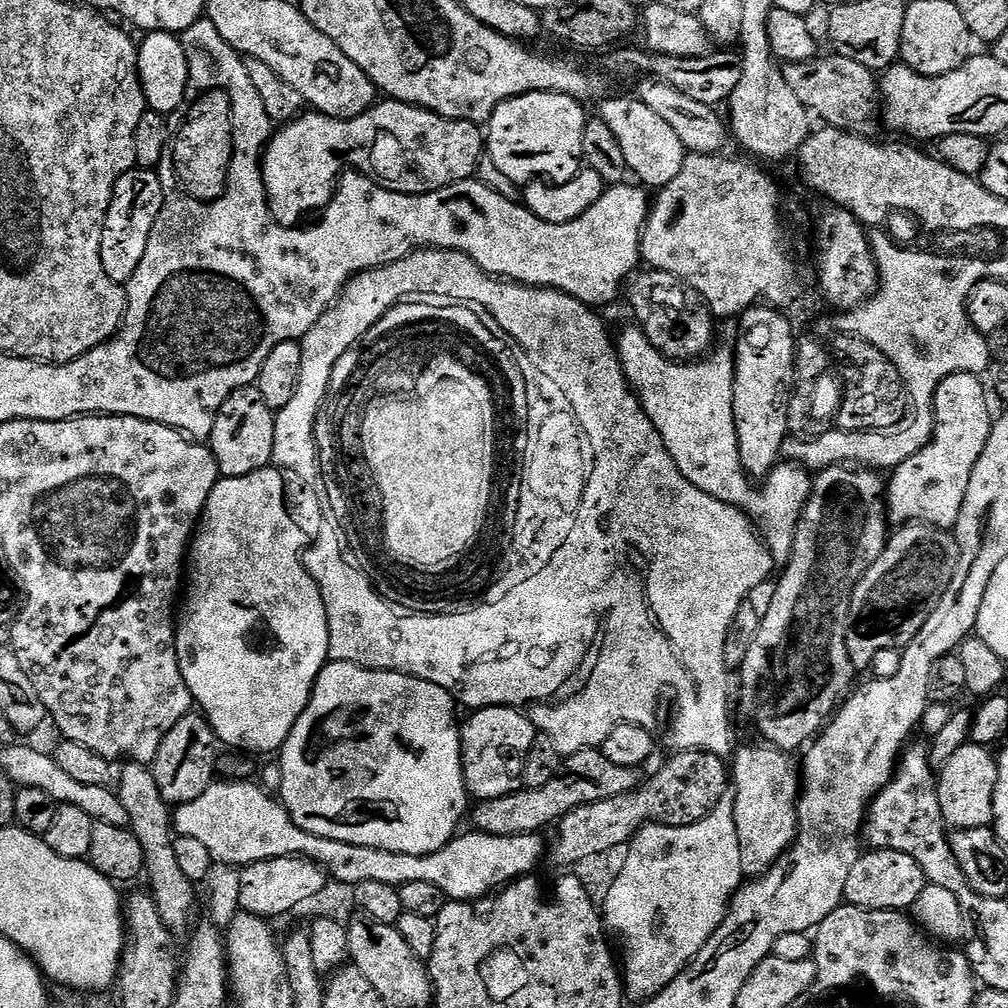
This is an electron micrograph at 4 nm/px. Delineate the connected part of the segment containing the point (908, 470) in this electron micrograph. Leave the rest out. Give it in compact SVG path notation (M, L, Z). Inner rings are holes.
M955 372L950 374L944 379L938 386L936 391L936 399L934 401L934 415L936 418L936 430L931 440L928 441L927 446L922 450L918 450L918 454L914 454L914 458L906 458L906 462L902 462L896 469L891 473L890 479L886 484L886 503L888 506L888 514L891 523L896 526L903 526L909 522L919 522L922 524L933 524L939 528L946 528L949 530L955 529L956 523L958 522L958 514L962 510L962 498L966 494L966 486L970 486L970 474L972 473L972 467L974 462L978 462L978 458L982 454L982 450L986 446L988 441L988 429L989 425L984 424L984 419L988 416L988 400L984 397L984 388L986 392L986 384L984 384L979 375L974 372Z

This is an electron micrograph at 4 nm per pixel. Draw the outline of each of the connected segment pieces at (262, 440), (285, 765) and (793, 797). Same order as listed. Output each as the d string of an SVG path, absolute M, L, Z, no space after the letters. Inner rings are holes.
M255 386L234 390L234 394L222 402L216 411L214 430L210 437L210 447L218 462L221 477L242 478L272 464L275 421L276 412L266 406L266 401Z
M331 661L318 674L312 696L302 714L294 722L284 747L278 753L280 759L280 793L278 799L288 816L302 830L315 836L330 838L334 842L346 842L354 846L370 846L374 850L390 850L394 854L429 856L442 850L457 835L460 819L465 819L470 804L468 789L464 787L464 761L460 755L460 728L452 713L454 698L434 682L420 680L401 672L378 672L374 668L363 668L350 662Z
M763 746L764 748L735 749L736 757L730 760L730 780L736 784L736 797L730 800L734 826L738 830L738 846L740 847L740 868L745 877L755 878L768 871L789 848L796 842L796 806L802 795L802 780L792 769L787 755L778 748Z

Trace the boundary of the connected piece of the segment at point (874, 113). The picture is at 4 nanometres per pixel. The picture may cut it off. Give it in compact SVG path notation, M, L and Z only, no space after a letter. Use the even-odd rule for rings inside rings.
M820 54L814 60L785 64L783 69L790 90L794 90L802 106L806 106L809 113L816 115L817 112L827 127L869 138L875 137L875 132L882 128L880 85L873 69L854 62L854 58L835 54Z

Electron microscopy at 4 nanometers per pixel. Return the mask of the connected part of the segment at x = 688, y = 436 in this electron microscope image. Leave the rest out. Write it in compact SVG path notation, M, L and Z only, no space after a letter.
M631 327L621 334L620 340L618 336L614 344L616 354L620 358L620 369L624 372L628 387L639 398L646 418L650 418L650 422L654 424L654 430L658 430L670 458L674 458L680 473L694 486L698 486L698 490L710 494L710 498L718 498L718 502L726 502L740 509L752 521L760 539L767 544L773 561L780 566L787 564L792 556L794 534L800 521L800 513L804 511L804 504L812 493L813 477L809 469L799 463L781 462L761 483L764 484L761 488L755 488L752 485L755 483L744 471L740 461L738 438L732 417L732 383L736 377L733 349L717 347L695 362L677 362L666 359L661 352L654 350L654 346L650 346L650 342L639 327Z

